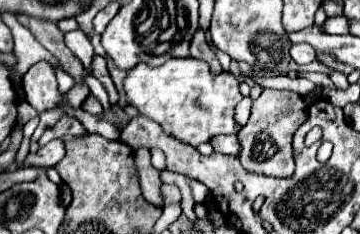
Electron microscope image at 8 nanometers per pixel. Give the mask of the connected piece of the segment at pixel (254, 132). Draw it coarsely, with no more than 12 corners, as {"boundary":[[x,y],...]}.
{"boundary":[[263,90],[237,134],[241,164],[291,176],[291,140],[307,106],[289,90]]}

